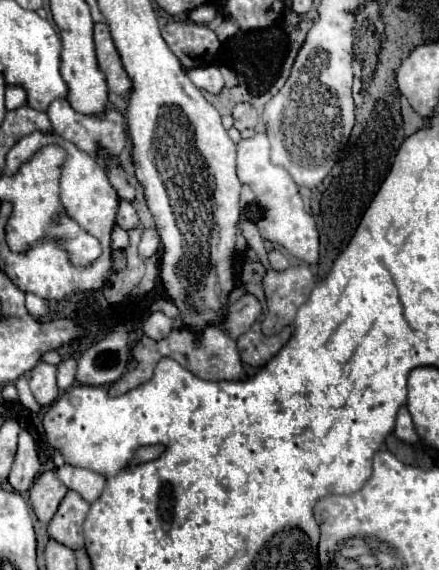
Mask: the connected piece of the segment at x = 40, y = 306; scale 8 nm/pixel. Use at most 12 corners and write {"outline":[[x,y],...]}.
{"outline":[[26,294],[26,310],[32,318],[48,314],[50,304]]}

